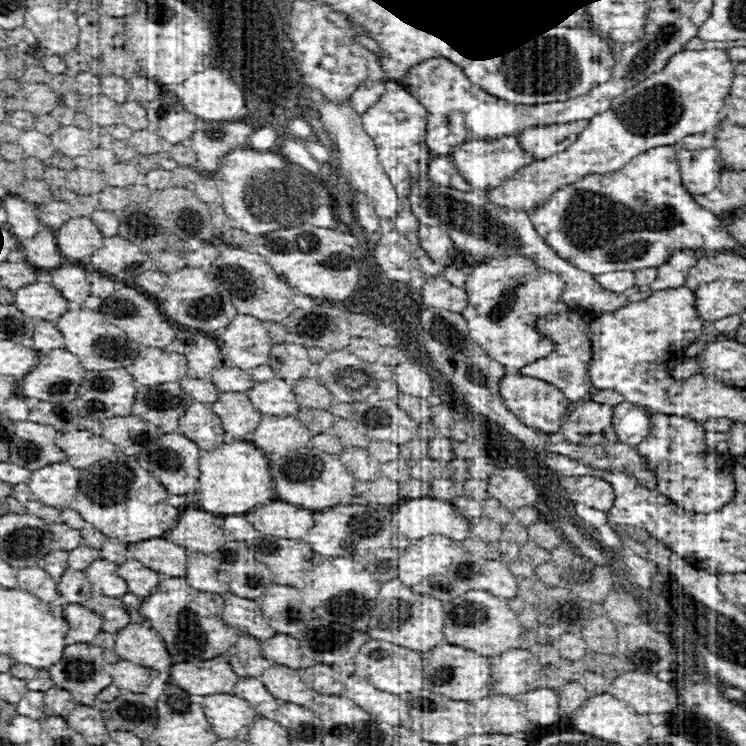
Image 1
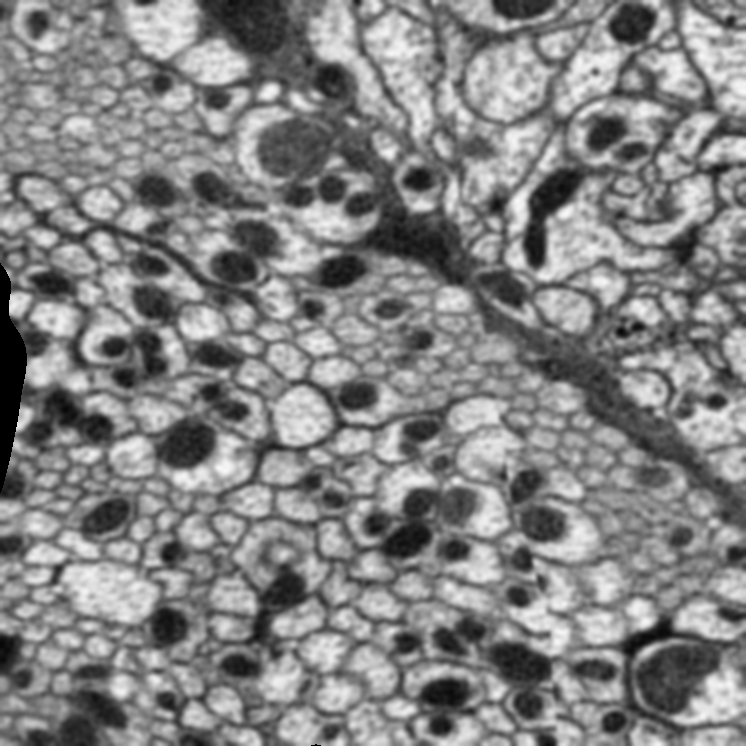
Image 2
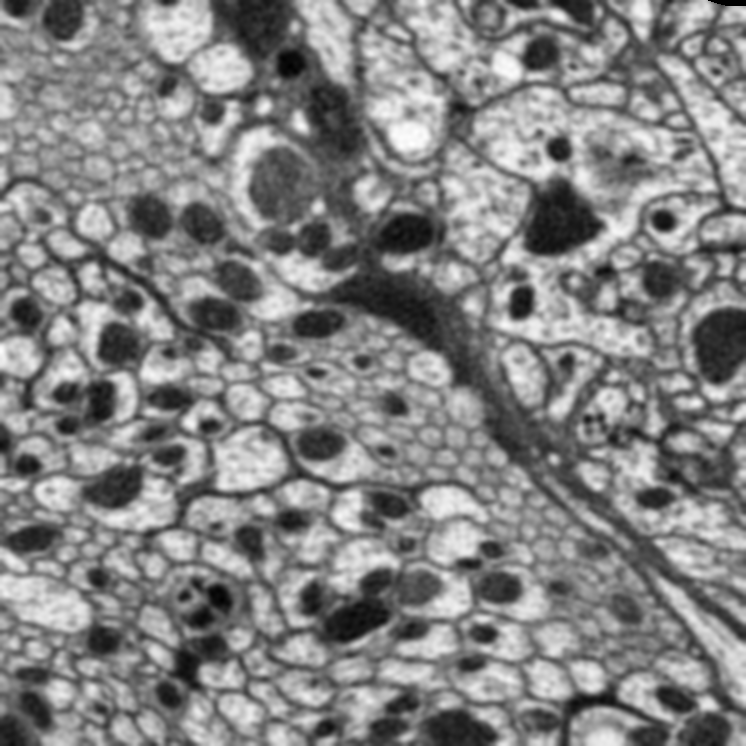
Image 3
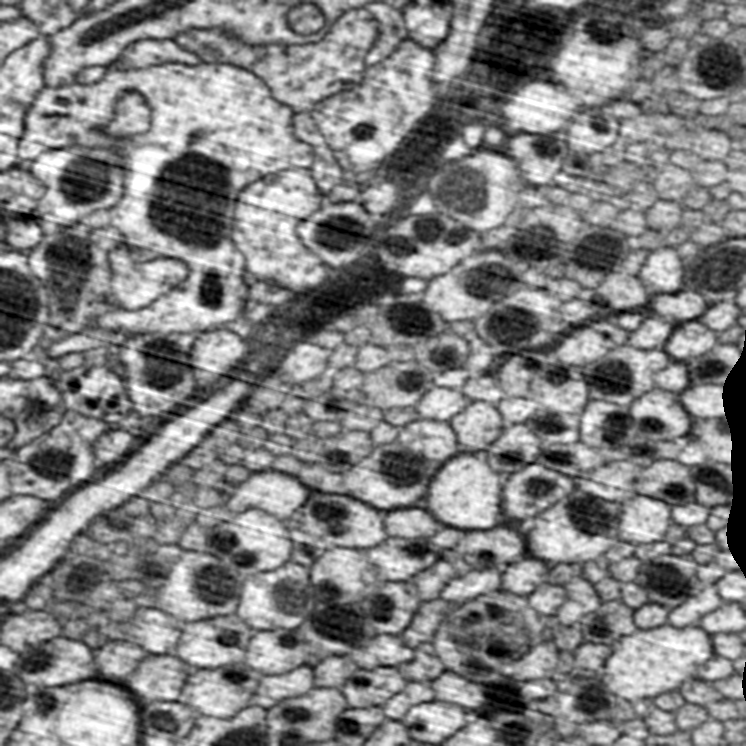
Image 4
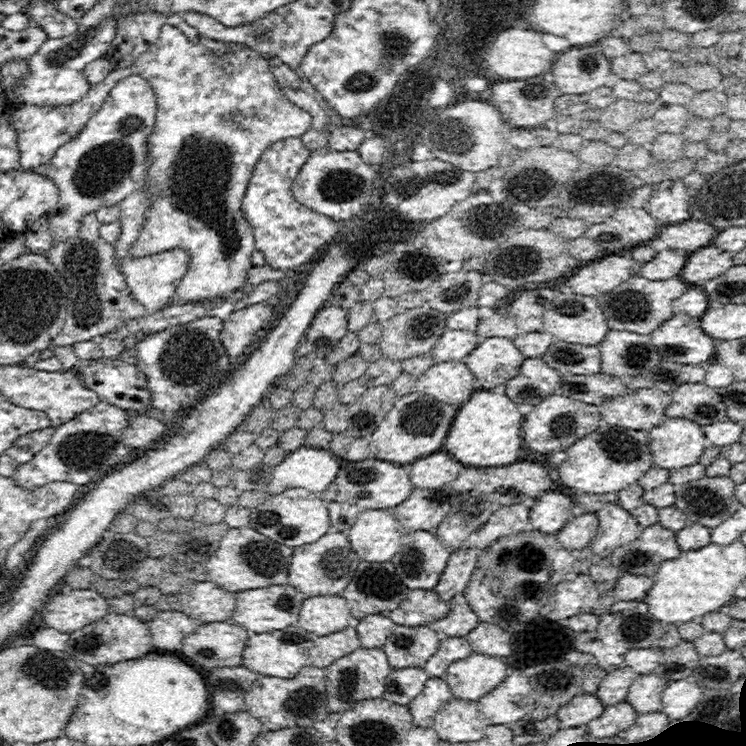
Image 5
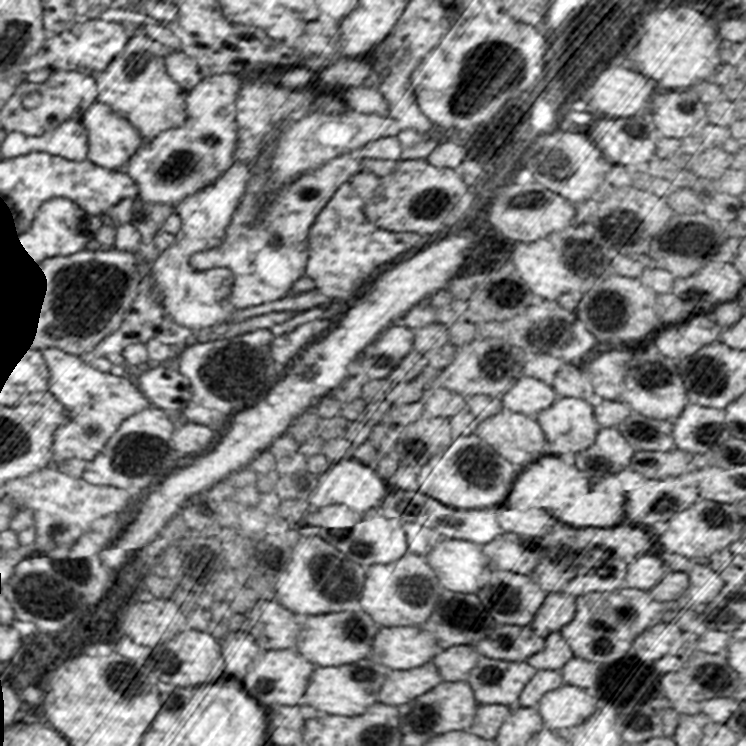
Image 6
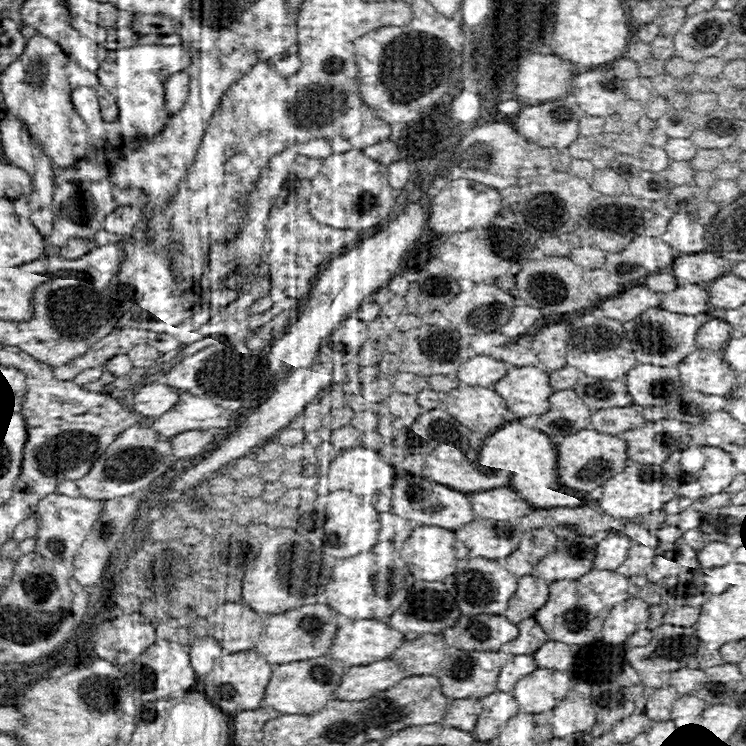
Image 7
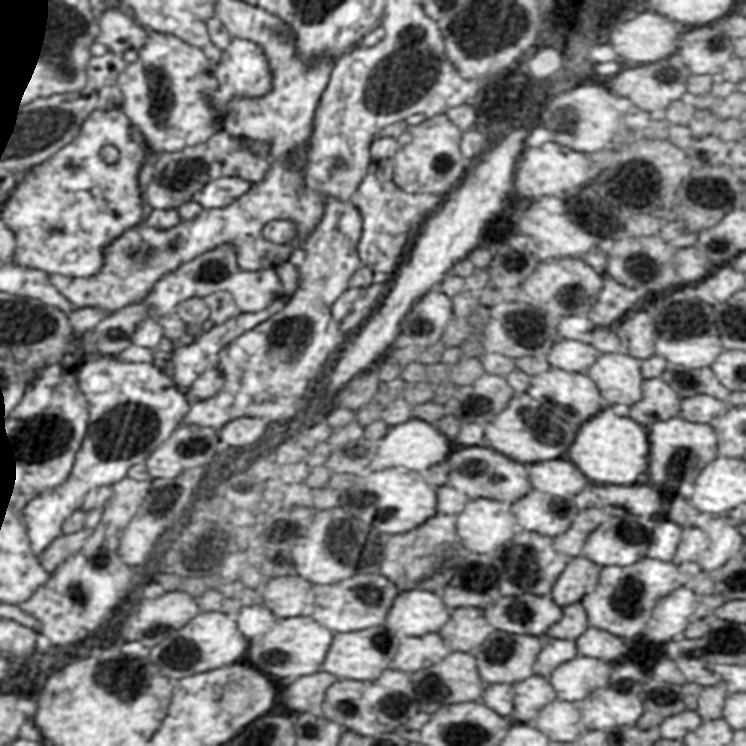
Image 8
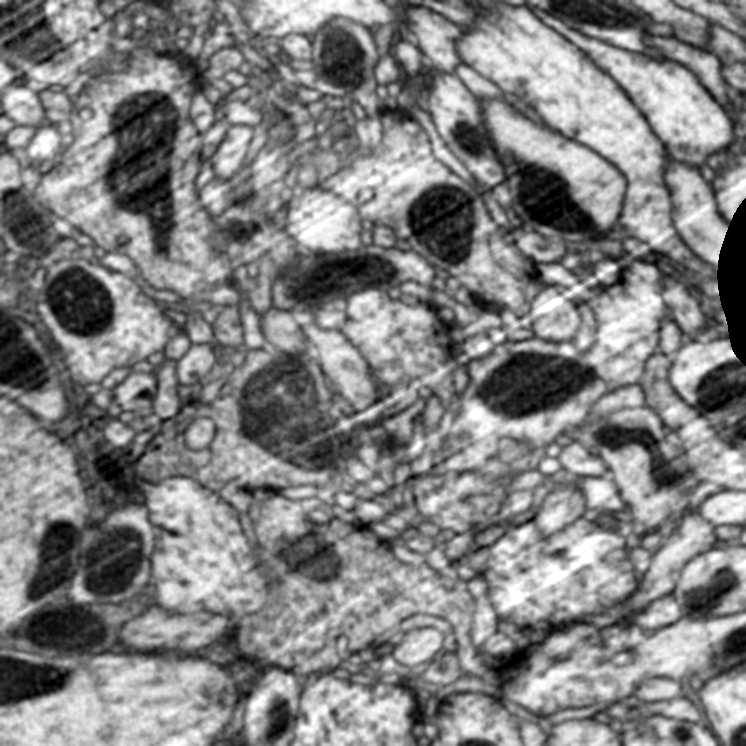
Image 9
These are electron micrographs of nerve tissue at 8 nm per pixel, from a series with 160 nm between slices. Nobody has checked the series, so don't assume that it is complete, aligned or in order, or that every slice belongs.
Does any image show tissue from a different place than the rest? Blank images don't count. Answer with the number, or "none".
9

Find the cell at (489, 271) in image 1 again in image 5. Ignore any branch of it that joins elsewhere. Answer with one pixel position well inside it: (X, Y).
(218, 109)

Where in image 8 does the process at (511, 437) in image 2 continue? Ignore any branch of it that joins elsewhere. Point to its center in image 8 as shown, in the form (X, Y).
(413, 443)

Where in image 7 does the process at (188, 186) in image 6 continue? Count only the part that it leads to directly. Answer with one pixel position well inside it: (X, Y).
(136, 77)

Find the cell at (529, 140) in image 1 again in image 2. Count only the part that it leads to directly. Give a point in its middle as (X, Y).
(559, 45)

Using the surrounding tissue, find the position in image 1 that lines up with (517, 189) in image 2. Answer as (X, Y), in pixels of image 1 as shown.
(491, 262)

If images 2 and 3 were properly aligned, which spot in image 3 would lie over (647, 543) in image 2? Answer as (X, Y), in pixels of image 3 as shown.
(595, 612)

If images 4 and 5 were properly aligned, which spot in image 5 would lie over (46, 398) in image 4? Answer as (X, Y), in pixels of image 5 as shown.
(70, 389)

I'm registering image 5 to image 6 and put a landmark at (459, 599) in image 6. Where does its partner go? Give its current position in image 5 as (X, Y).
(375, 569)

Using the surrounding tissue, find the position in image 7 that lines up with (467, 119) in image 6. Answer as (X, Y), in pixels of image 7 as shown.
(394, 115)

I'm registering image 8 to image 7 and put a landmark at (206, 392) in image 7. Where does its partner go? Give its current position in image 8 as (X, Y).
(258, 369)

